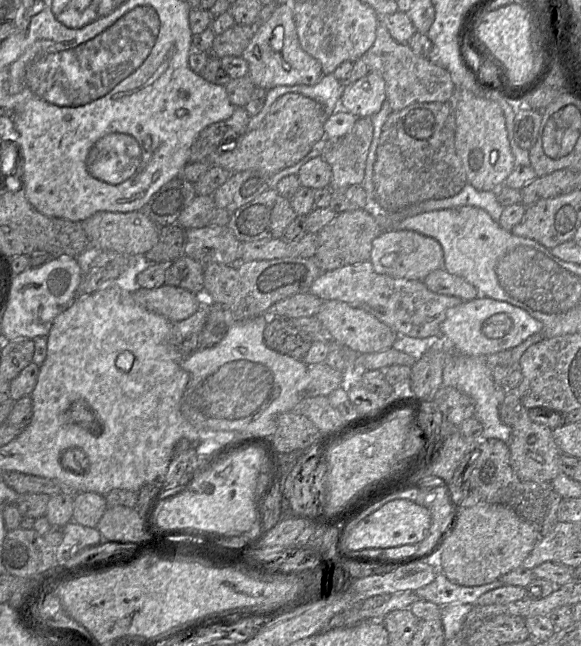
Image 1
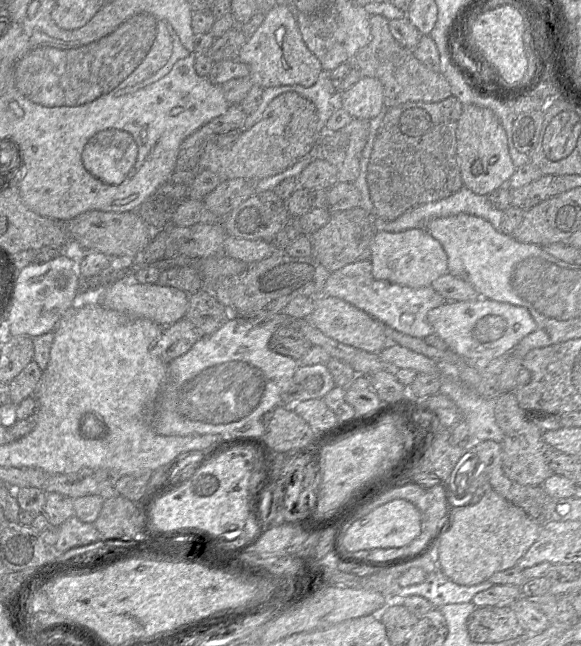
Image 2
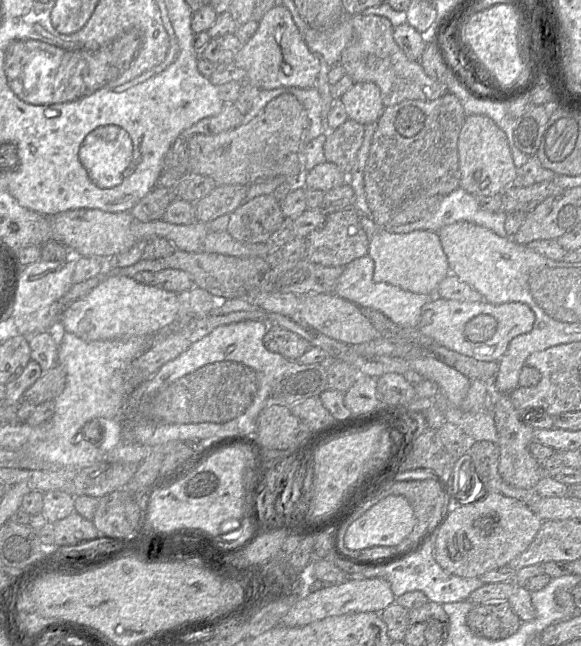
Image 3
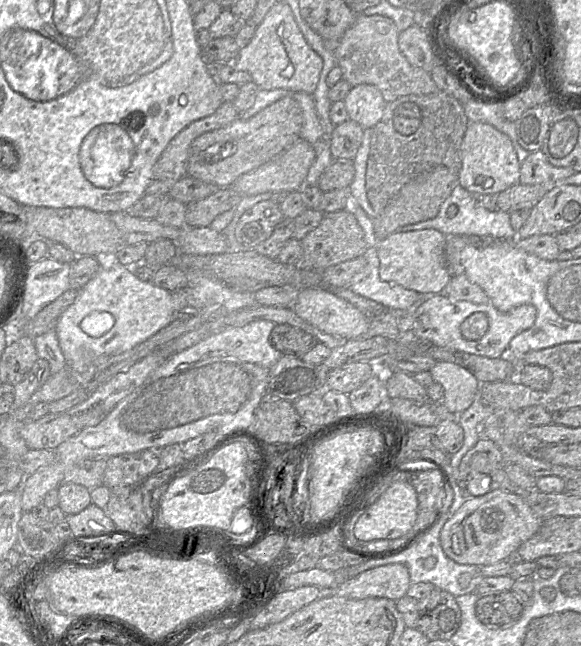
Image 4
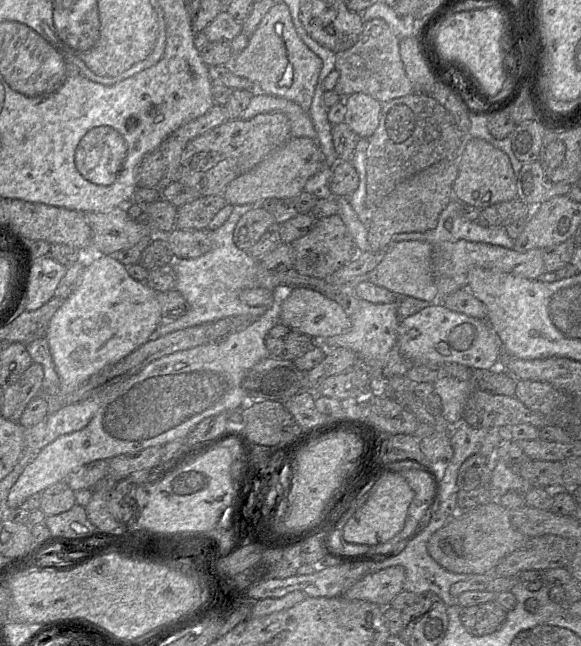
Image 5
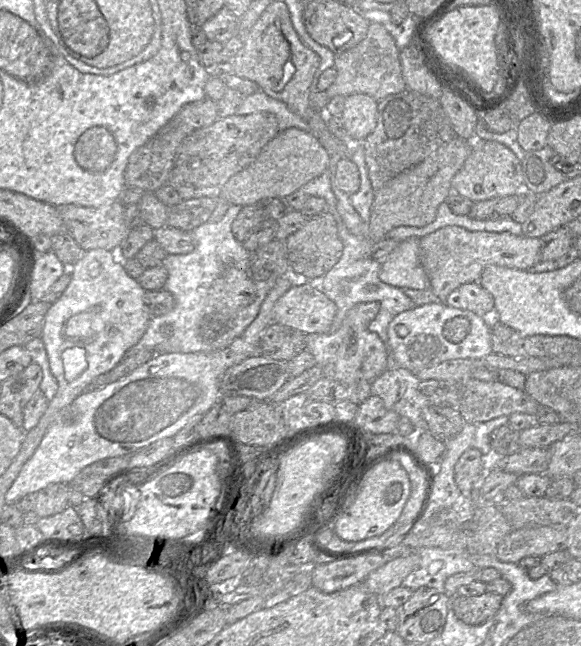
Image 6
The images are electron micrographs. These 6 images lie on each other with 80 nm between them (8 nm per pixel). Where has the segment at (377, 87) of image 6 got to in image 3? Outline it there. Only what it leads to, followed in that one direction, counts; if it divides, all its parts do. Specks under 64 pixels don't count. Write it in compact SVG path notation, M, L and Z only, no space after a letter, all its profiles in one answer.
M355 14L350 16L353 28L351 43L343 50L339 64L356 82L372 82L381 91L384 107L405 100L433 101L446 93L447 87L430 77L419 61L411 60L396 43L390 20L380 15Z

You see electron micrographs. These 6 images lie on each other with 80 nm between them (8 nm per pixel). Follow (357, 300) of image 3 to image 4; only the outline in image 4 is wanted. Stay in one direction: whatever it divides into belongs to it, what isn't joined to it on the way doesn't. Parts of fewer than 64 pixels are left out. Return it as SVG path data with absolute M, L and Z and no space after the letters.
M367 248L363 254L366 259L364 268L355 274L349 282L348 288L354 293L373 300L382 305L386 310L395 312L413 311L419 305L420 295L415 291L410 291L397 284L390 284L379 277L379 259L375 248Z

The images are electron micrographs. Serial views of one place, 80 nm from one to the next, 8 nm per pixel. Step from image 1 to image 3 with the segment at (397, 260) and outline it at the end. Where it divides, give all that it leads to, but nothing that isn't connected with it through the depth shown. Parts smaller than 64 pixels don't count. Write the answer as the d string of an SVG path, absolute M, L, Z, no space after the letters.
M378 229L369 242L368 255L374 261L373 279L418 294L436 294L439 283L450 273L438 232L416 230L394 233Z

